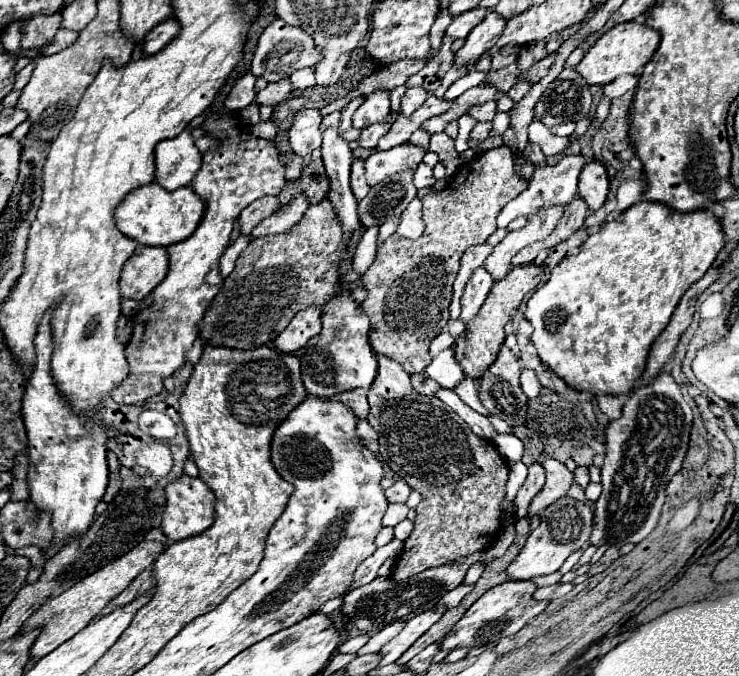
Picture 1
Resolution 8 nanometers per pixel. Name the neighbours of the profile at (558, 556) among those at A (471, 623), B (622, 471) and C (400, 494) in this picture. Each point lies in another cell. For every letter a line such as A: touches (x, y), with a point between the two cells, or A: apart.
A: touches (520, 580)
B: touches (592, 524)
C: apart

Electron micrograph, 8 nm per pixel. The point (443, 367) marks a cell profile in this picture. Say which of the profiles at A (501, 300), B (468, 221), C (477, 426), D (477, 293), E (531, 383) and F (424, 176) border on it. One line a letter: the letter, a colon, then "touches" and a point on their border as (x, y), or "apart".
A: touches (456, 362)
B: touches (427, 365)
C: touches (447, 388)
D: apart
E: apart
F: apart

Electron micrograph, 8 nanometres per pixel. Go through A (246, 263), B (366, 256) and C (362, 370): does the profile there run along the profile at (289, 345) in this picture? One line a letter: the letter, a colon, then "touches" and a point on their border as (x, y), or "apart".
A: touches (293, 317)
B: apart
C: touches (321, 321)

